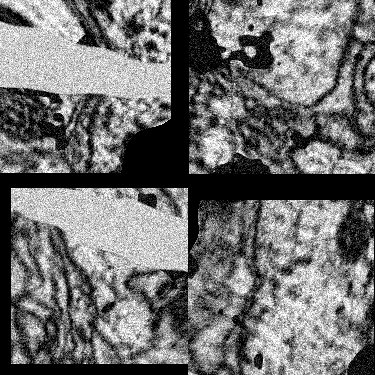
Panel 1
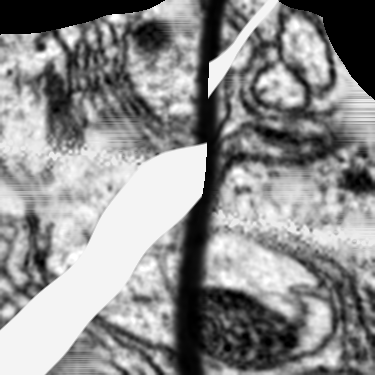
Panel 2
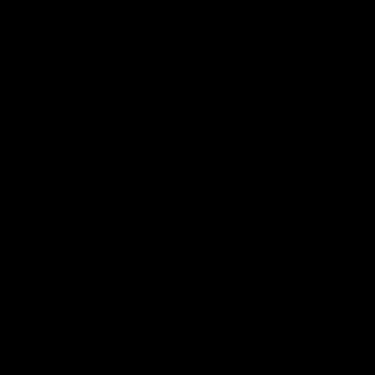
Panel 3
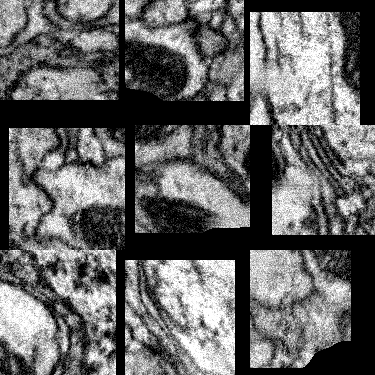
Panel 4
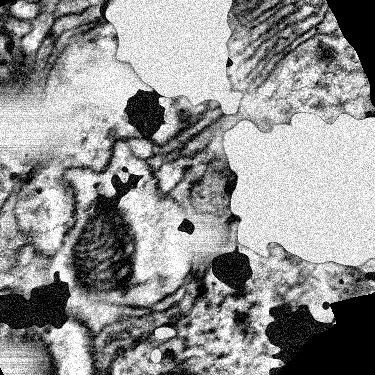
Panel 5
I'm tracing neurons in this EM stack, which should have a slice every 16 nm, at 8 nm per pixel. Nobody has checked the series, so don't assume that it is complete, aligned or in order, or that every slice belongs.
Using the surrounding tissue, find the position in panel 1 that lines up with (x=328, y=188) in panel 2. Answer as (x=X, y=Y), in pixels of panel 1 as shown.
(x=163, y=7)

